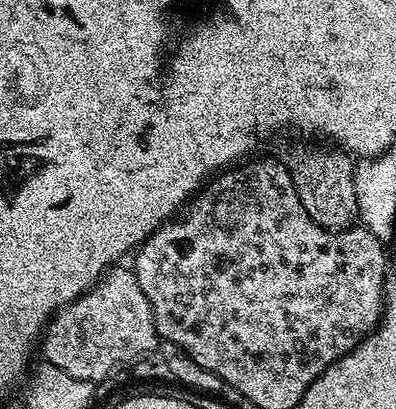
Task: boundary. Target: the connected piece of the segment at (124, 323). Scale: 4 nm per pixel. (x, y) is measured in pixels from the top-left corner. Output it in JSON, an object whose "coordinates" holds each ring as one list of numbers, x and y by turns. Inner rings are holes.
{"coordinates":[[119,264,107,271,92,290,87,290,51,317,41,335,43,358,77,380,100,384,118,370,134,367,161,339,155,330,153,308,137,284,134,269]]}

